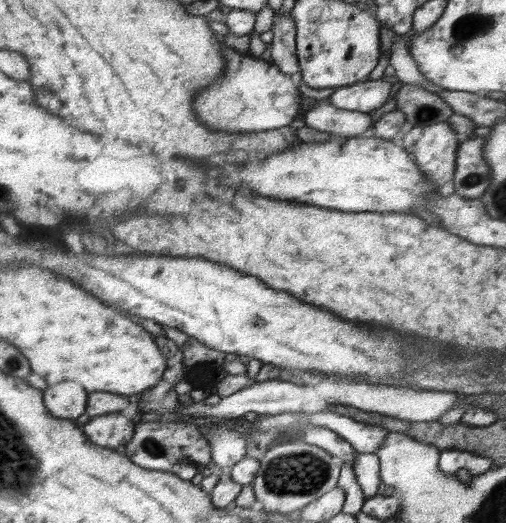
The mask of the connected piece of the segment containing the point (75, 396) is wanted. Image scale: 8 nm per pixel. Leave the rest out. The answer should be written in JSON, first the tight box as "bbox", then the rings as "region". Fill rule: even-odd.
{"bbox":[43,381,88,419],"region":[[[64,381],[60,385],[46,387],[43,402],[52,415],[76,419],[86,411],[86,397],[88,393],[82,385],[76,387],[74,381]]]}

